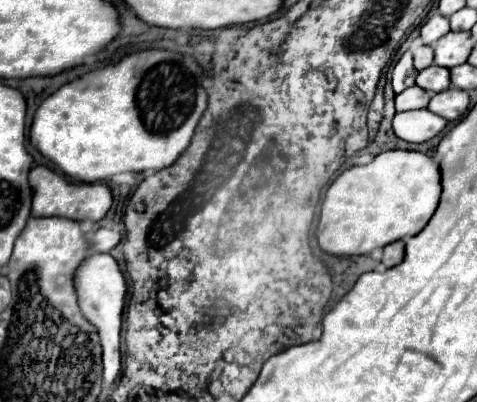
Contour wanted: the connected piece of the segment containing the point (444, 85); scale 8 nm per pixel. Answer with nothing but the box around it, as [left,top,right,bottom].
[416,65,450,93]

